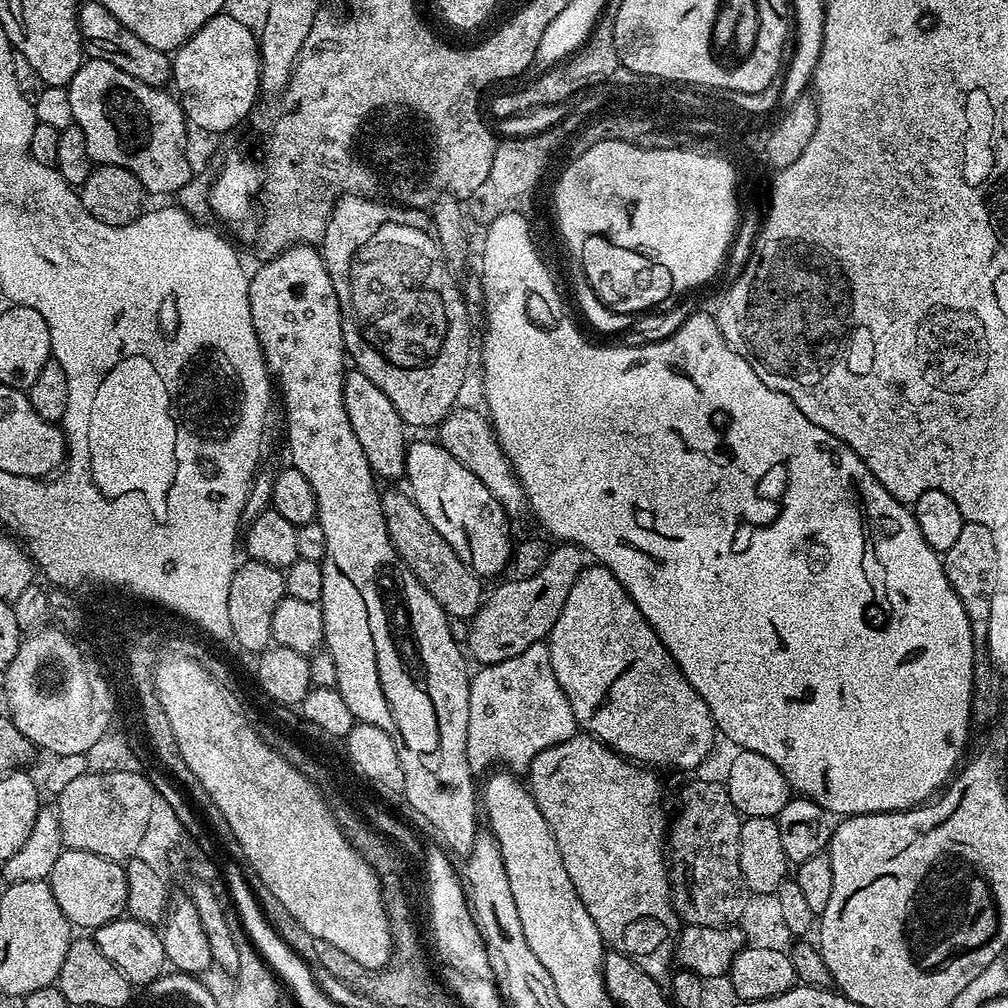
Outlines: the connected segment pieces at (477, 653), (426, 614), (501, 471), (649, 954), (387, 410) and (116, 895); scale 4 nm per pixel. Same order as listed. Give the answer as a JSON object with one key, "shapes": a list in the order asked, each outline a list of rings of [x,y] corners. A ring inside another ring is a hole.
{"shapes":[[[[561,543],[556,547],[549,551],[546,566],[542,566],[538,575],[511,578],[485,595],[483,604],[467,625],[466,652],[473,661],[477,660],[477,665],[506,662],[506,658],[522,654],[526,646],[547,641],[554,622],[558,622],[558,614],[562,614],[562,606],[566,606],[570,586],[574,586],[580,571],[590,563],[589,553],[577,544]]],[[[416,584],[416,640],[420,644],[428,674],[436,682],[430,688],[430,698],[436,706],[432,710],[432,728],[416,730],[416,756],[420,758],[422,770],[426,776],[432,774],[432,780],[442,780],[444,784],[454,782],[460,786],[456,778],[474,778],[474,773],[468,765],[466,742],[468,741],[468,723],[470,722],[470,679],[469,661],[466,659],[465,649],[452,637],[450,617],[442,606],[422,586]]],[[[457,406],[440,423],[439,432],[439,444],[450,454],[454,454],[454,458],[458,458],[458,462],[462,462],[462,466],[466,466],[470,474],[474,474],[474,478],[482,478],[482,482],[486,482],[486,490],[490,490],[490,494],[498,498],[498,502],[509,517],[516,518],[526,512],[524,488],[520,485],[520,479],[517,478],[512,464],[498,442],[491,420],[483,411],[475,412],[472,408]]],[[[577,734],[566,742],[542,750],[542,754],[538,754],[528,767],[526,784],[538,810],[542,810],[542,818],[546,818],[554,834],[554,842],[558,842],[558,854],[562,854],[562,866],[566,866],[566,874],[570,874],[570,882],[574,882],[574,890],[578,890],[578,898],[582,898],[582,906],[586,906],[586,914],[594,918],[594,926],[598,926],[598,934],[604,940],[605,945],[611,951],[621,952],[626,958],[630,958],[630,962],[646,974],[650,974],[650,978],[654,978],[657,982],[664,982],[669,979],[670,969],[674,964],[676,937],[680,935],[682,921],[672,905],[672,886],[668,882],[666,859],[666,829],[669,827],[670,820],[667,815],[664,817],[664,796],[660,793],[660,780],[655,775],[659,776],[651,767],[625,760],[623,756],[619,756],[614,749],[603,744],[596,737]]],[[[355,370],[349,371],[344,377],[342,398],[350,426],[358,442],[362,442],[362,454],[366,454],[366,462],[372,467],[373,476],[381,481],[401,479],[404,476],[409,441],[404,440],[406,426],[398,410],[394,410],[390,398],[386,398],[386,394],[382,394],[382,390],[378,390],[378,386],[366,378],[366,374]]],[[[65,848],[62,854],[58,854],[58,862],[54,862],[54,870],[50,870],[47,881],[68,921],[77,929],[95,930],[125,915],[128,906],[128,879],[124,869],[125,865],[115,860],[107,860],[86,850]]]]}

